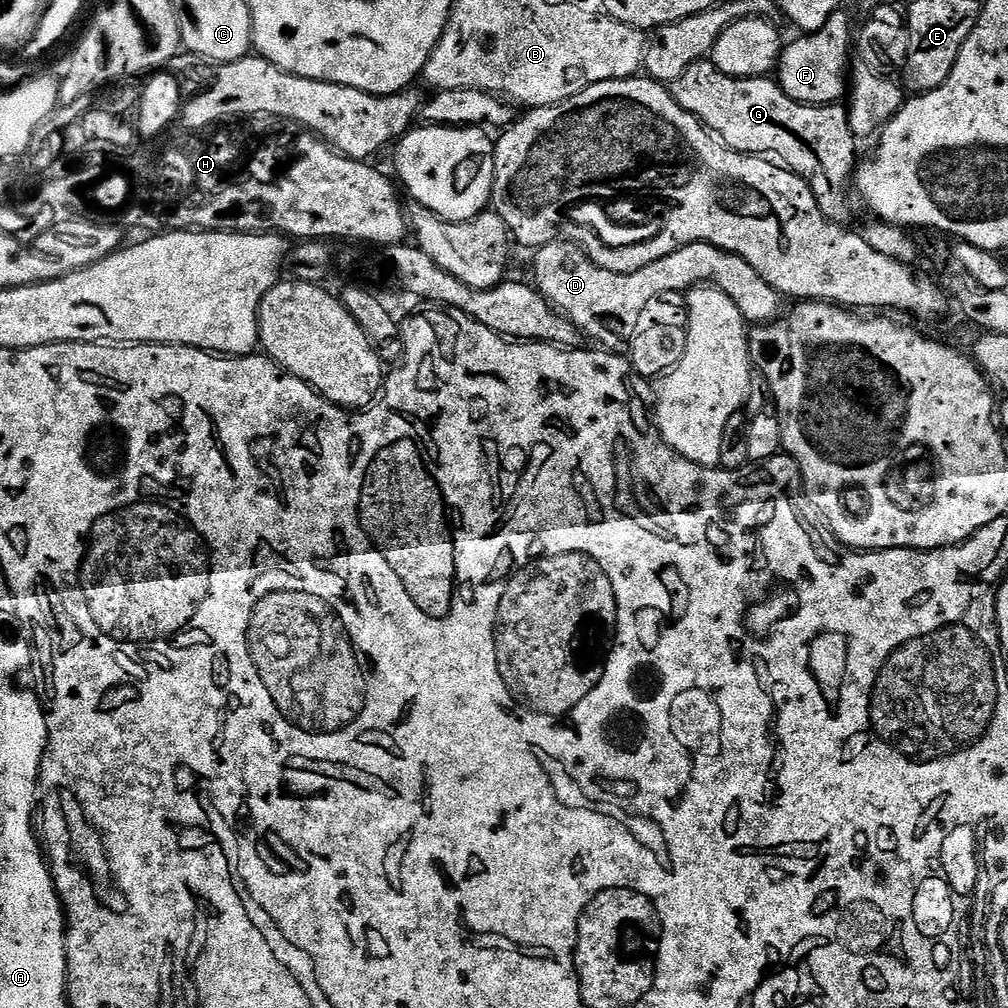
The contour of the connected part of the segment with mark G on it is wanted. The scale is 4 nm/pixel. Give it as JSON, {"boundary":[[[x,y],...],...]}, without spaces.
{"boundary":[[[708,58],[696,60],[689,68],[682,70],[680,77],[672,81],[670,91],[678,106],[682,106],[682,110],[697,116],[704,127],[719,137],[729,148],[753,156],[775,158],[789,172],[797,172],[810,186],[822,214],[826,214],[829,220],[847,221],[848,211],[852,208],[851,202],[848,201],[850,181],[858,163],[858,155],[856,156],[858,140],[852,134],[847,107],[839,103],[799,104],[781,90],[775,79],[762,76],[727,76],[719,72]]]}

